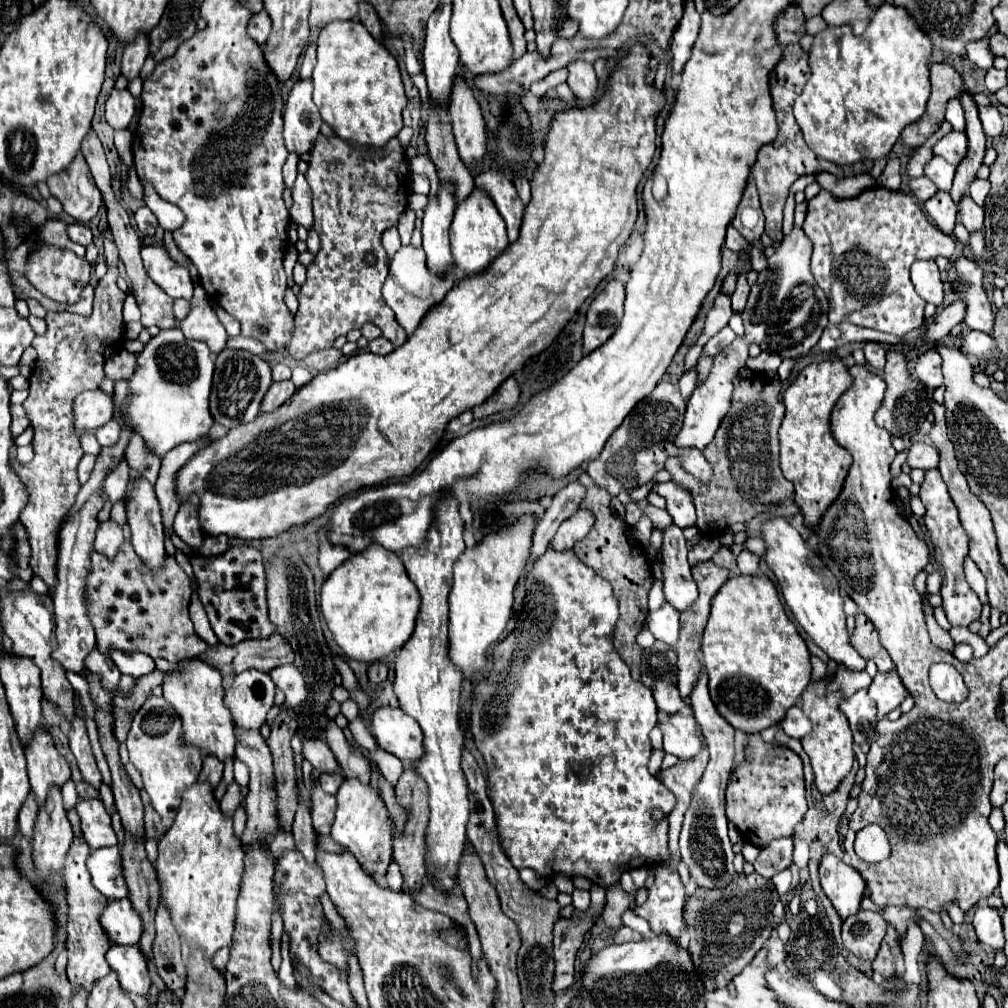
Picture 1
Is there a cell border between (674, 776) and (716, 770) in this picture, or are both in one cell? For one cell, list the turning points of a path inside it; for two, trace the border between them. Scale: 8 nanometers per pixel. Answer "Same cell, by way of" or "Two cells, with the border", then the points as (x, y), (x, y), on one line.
Two cells, with the border (680, 856), (678, 842), (685, 813), (689, 810), (697, 785), (701, 782), (710, 759), (708, 747), (705, 745)

